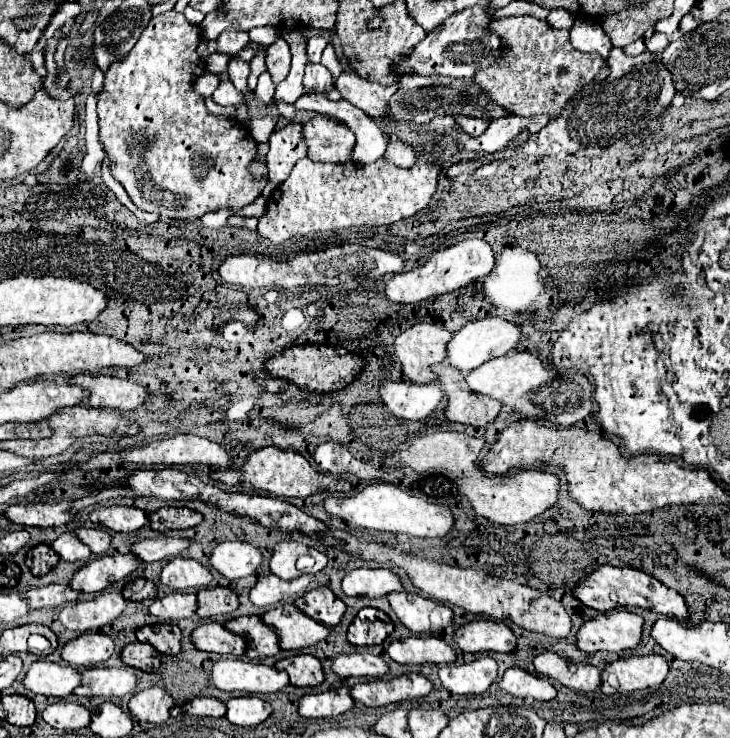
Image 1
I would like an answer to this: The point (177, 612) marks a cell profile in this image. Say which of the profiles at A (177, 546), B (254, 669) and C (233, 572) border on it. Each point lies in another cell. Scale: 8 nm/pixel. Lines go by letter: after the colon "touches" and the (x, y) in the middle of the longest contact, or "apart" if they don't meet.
A: apart
B: apart
C: apart

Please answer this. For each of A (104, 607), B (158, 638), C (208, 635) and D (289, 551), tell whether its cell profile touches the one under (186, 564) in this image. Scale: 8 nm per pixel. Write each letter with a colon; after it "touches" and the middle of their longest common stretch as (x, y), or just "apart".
A: apart
B: apart
C: apart
D: apart

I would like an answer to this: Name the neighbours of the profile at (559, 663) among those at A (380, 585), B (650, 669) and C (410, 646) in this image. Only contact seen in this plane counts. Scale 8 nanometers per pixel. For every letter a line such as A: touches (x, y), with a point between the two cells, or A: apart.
A: apart
B: touches (600, 680)
C: apart

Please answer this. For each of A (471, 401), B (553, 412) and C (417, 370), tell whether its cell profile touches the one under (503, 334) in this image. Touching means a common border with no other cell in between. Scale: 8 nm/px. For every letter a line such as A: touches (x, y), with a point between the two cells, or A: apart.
A: touches (455, 367)
B: touches (489, 360)
C: touches (448, 344)

